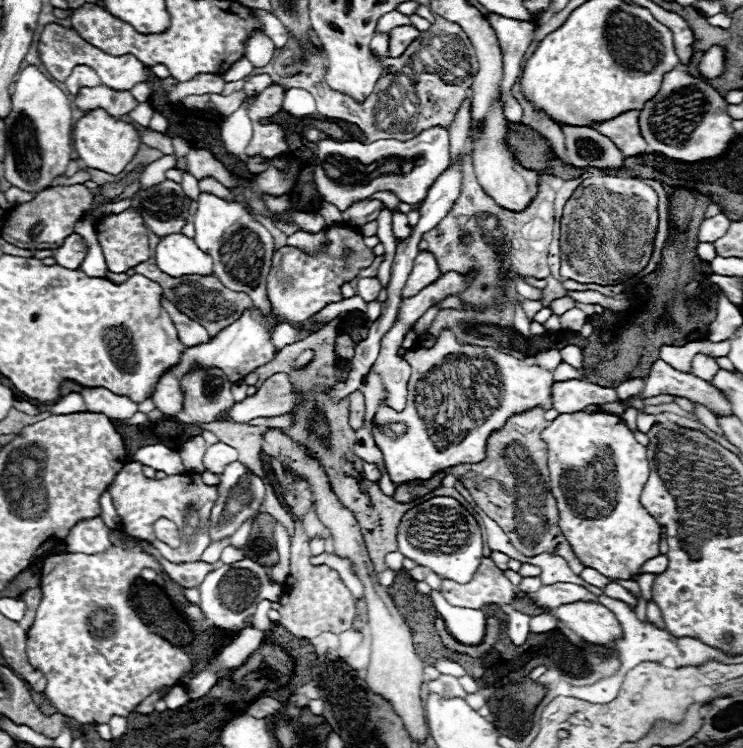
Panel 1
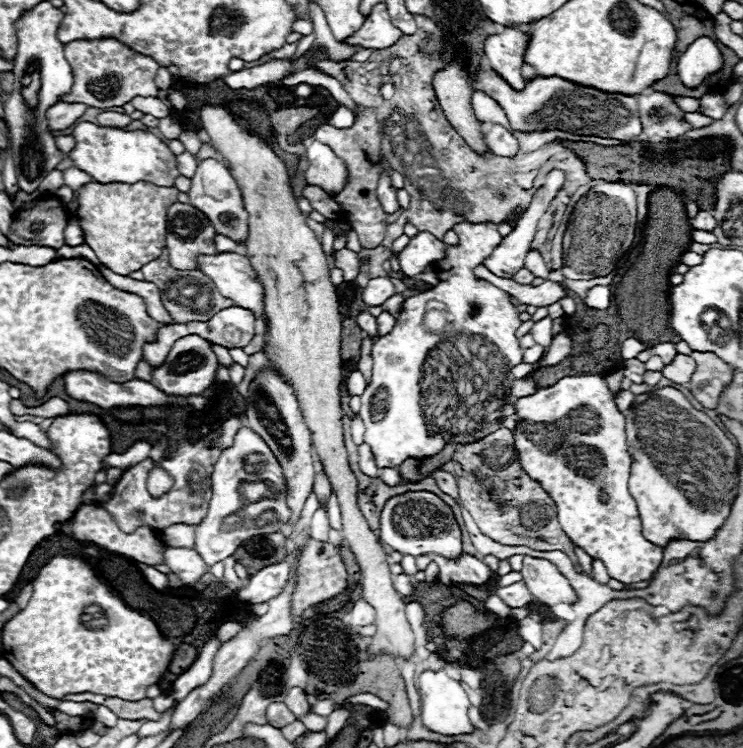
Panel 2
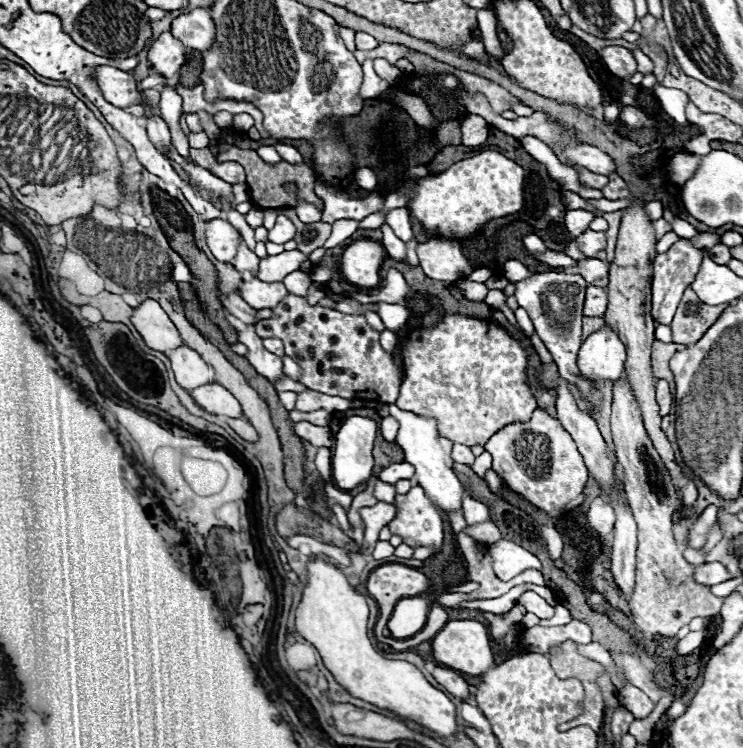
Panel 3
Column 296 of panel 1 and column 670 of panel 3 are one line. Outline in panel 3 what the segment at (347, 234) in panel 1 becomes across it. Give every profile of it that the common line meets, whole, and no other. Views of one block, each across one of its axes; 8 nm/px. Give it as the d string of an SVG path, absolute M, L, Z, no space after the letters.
M678 240L666 254L658 254L654 258L654 278L652 278L652 316L662 324L670 324L672 316L682 300L684 290L696 278L696 272L702 264L704 250L692 246L688 240Z

